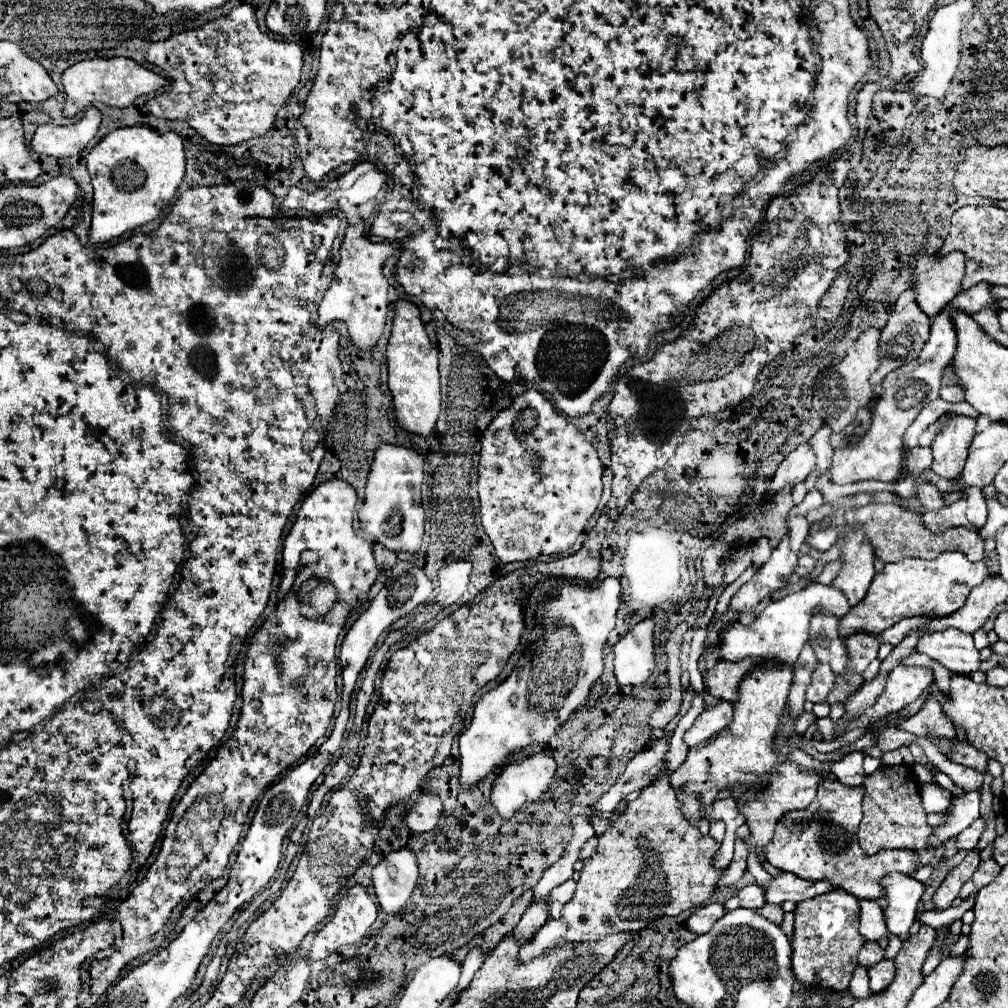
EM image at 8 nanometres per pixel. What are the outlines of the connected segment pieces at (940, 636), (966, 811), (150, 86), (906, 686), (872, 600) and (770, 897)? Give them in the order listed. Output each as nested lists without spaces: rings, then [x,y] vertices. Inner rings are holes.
[[[944,629],[922,635],[918,639],[916,651],[932,657],[952,673],[968,675],[980,667],[980,653],[974,647],[972,635],[958,629]]]
[[[970,791],[970,793],[962,793],[962,795],[954,797],[952,807],[948,809],[948,813],[944,817],[944,823],[940,823],[940,827],[934,829],[934,833],[928,837],[926,847],[938,849],[950,837],[956,837],[960,831],[970,827],[980,817],[978,807],[980,807],[980,793],[978,791]]]
[[[110,57],[110,59],[86,59],[70,65],[62,75],[62,85],[66,91],[64,115],[74,117],[86,111],[96,101],[110,107],[128,107],[134,103],[136,97],[162,89],[166,85],[166,79],[128,57]]]
[[[894,667],[888,673],[888,679],[884,683],[884,691],[876,699],[868,711],[864,711],[860,717],[846,723],[846,729],[868,729],[874,721],[896,713],[916,701],[920,693],[934,681],[934,675],[928,667]]]
[[[960,551],[942,553],[932,561],[910,557],[910,559],[900,559],[896,563],[886,563],[884,569],[874,575],[866,599],[850,607],[848,615],[840,619],[840,627],[838,627],[840,637],[846,639],[856,633],[880,635],[882,631],[886,631],[888,627],[892,627],[894,623],[906,617],[916,617],[930,611],[940,617],[948,617],[964,607],[970,589],[980,585],[986,577],[990,577],[986,569],[986,561],[972,563]]]
[[[780,873],[772,877],[768,885],[760,885],[760,887],[764,889],[764,899],[770,905],[782,905],[784,901],[800,903],[804,899],[812,899],[816,895],[822,895],[834,889],[830,883],[810,883],[792,873]]]

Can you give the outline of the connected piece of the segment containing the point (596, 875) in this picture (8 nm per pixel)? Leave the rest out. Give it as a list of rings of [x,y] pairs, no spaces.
[[[664,775],[654,785],[642,789],[640,797],[630,801],[624,815],[610,821],[608,829],[598,837],[598,847],[590,859],[584,861],[580,879],[576,881],[576,891],[570,903],[564,905],[562,917],[558,921],[548,921],[530,943],[520,949],[520,959],[528,961],[544,951],[556,947],[558,939],[566,941],[596,941],[608,933],[620,931],[640,931],[652,921],[664,915],[680,915],[686,909],[704,905],[712,893],[714,885],[724,871],[712,867],[712,857],[718,851],[720,843],[710,835],[702,835],[696,825],[692,825],[684,815],[680,801],[670,785],[670,777]]]

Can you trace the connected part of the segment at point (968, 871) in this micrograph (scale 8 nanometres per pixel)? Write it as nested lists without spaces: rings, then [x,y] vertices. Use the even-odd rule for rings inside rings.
[[[972,849],[972,853],[968,853],[966,859],[960,865],[956,865],[946,875],[946,879],[942,881],[942,885],[938,887],[938,891],[934,895],[936,909],[948,909],[952,905],[952,901],[960,893],[960,887],[974,875],[974,871],[978,869],[978,865],[980,865],[980,853],[976,849]]]

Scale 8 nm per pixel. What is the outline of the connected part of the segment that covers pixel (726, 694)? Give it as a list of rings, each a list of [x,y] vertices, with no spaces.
[[[740,659],[740,661],[718,661],[714,669],[708,669],[704,675],[706,691],[720,701],[736,701],[738,699],[738,683],[740,679],[760,665],[762,659]]]

